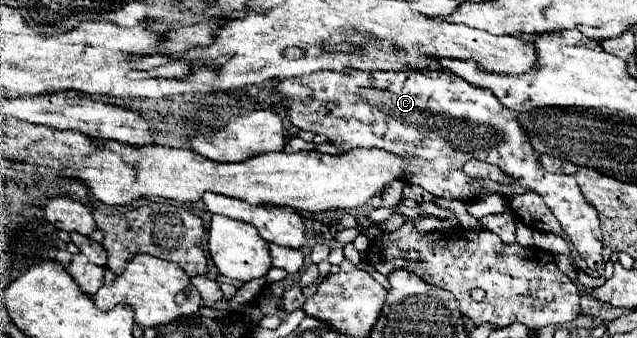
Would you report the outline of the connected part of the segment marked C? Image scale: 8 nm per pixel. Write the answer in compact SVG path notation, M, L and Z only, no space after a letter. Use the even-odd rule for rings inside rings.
M344 68L342 72L312 72L308 76L290 78L280 82L280 94L288 108L288 118L294 126L302 130L310 130L314 134L324 134L338 150L346 152L358 146L364 148L384 148L404 158L416 158L414 178L406 180L408 184L418 184L434 196L456 198L456 200L472 200L482 192L498 192L506 196L522 194L524 190L538 192L546 206L556 214L562 230L572 238L570 242L576 246L580 256L586 260L588 268L596 270L602 264L602 232L600 218L596 208L584 198L576 180L572 176L548 174L538 164L538 152L532 148L528 136L516 120L516 112L510 112L506 106L496 102L494 94L488 90L480 90L468 84L464 78L450 72L436 70L402 70L402 72L362 72L354 68ZM482 158L490 164L500 166L508 176L516 178L516 184L502 186L492 180L470 178L462 166L472 160Z

